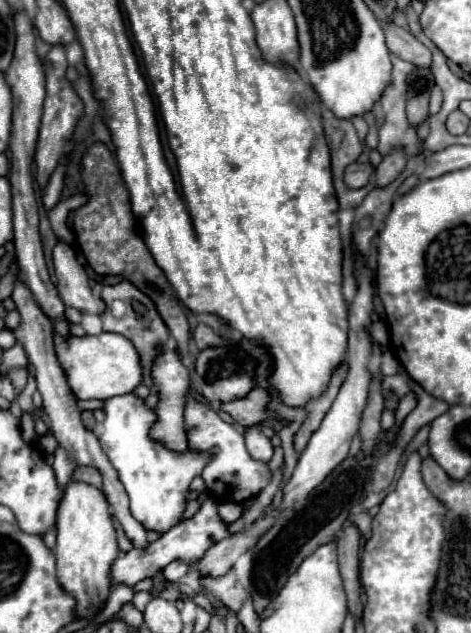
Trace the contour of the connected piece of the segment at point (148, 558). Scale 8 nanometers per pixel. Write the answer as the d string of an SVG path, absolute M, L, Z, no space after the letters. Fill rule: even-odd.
M206 497L206 501L202 503L202 507L198 509L198 513L190 519L184 519L182 523L178 523L176 527L172 527L168 533L164 533L158 541L150 543L144 549L132 549L128 553L124 553L122 557L116 559L116 563L112 565L112 579L114 585L118 583L126 583L126 585L136 585L142 579L148 579L156 573L160 573L168 563L172 561L182 561L186 565L192 565L196 561L200 561L204 557L204 553L218 541L230 537L232 533L228 531L228 523L222 521L222 517L218 515L218 503L212 497Z

